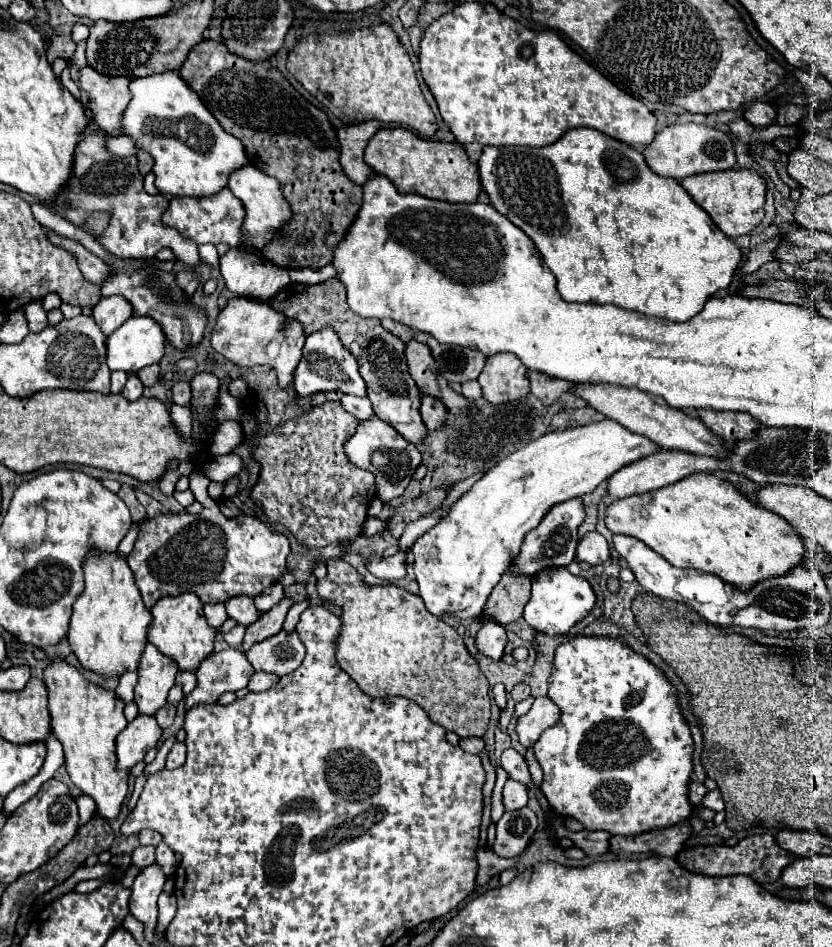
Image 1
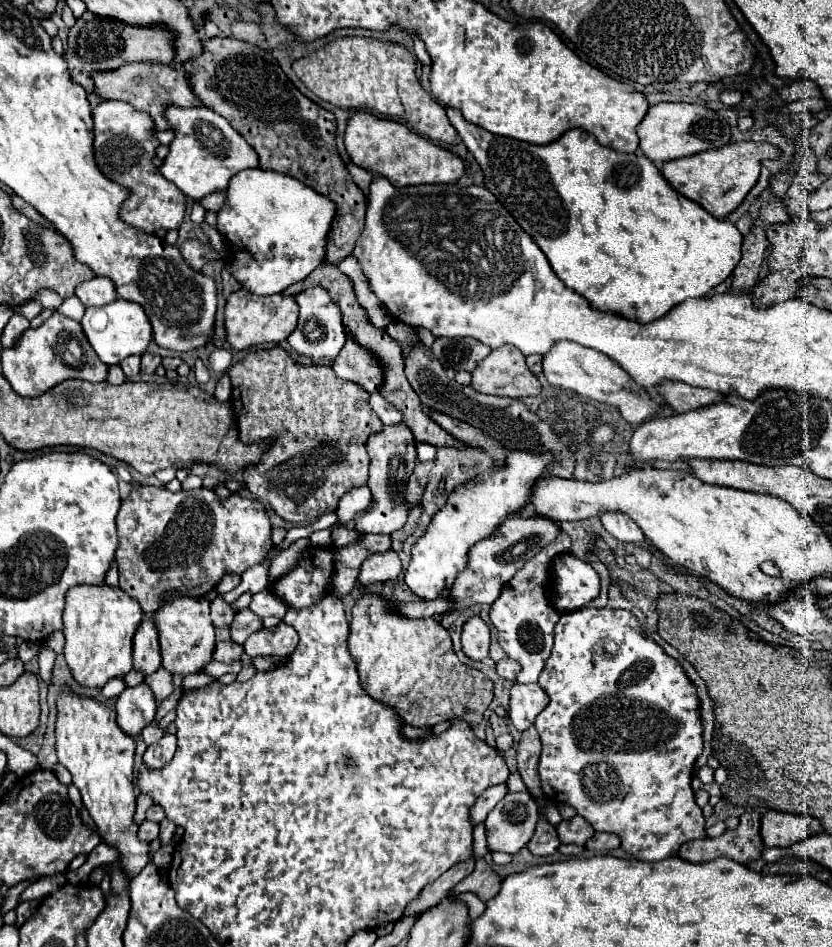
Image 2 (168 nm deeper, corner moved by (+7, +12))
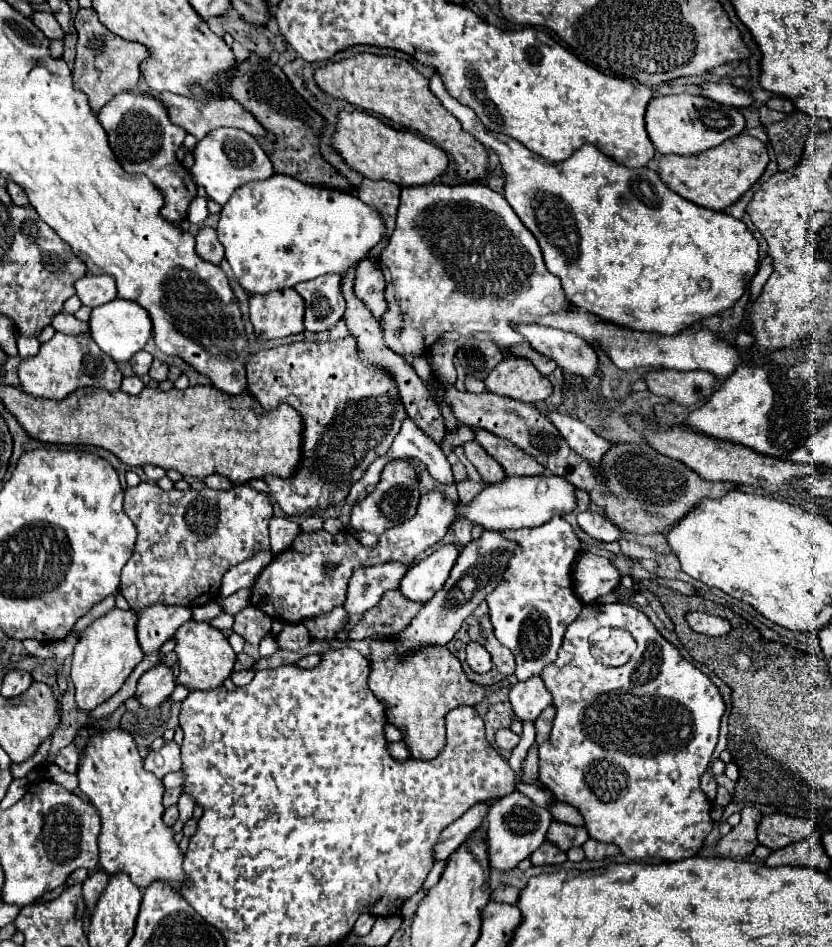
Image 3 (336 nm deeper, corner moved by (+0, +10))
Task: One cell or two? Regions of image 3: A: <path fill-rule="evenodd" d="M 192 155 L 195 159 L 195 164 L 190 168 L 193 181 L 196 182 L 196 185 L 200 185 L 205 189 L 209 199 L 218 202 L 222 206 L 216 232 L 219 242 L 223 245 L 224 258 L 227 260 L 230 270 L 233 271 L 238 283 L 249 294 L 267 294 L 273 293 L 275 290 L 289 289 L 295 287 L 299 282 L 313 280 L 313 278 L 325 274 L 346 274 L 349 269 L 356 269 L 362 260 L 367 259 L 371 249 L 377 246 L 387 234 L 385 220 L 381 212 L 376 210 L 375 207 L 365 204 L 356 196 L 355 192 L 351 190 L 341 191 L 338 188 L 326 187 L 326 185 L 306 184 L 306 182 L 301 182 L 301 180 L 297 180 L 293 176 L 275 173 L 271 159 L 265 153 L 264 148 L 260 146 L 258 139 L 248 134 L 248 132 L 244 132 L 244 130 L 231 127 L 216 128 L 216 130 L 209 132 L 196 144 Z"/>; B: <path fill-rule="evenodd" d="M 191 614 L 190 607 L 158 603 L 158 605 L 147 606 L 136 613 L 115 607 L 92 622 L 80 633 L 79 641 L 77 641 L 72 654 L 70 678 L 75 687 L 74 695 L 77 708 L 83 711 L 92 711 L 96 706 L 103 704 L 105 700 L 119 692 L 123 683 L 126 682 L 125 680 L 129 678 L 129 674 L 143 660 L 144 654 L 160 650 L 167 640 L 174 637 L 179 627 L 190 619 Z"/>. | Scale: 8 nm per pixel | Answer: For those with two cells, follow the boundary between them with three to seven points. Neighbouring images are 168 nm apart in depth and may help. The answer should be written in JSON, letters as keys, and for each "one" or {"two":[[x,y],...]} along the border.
{"A":{"two":[[276,173],[273,173],[266,179],[240,185],[222,207]]},"B":{"two":[[136,613],[136,640],[144,653]]}}

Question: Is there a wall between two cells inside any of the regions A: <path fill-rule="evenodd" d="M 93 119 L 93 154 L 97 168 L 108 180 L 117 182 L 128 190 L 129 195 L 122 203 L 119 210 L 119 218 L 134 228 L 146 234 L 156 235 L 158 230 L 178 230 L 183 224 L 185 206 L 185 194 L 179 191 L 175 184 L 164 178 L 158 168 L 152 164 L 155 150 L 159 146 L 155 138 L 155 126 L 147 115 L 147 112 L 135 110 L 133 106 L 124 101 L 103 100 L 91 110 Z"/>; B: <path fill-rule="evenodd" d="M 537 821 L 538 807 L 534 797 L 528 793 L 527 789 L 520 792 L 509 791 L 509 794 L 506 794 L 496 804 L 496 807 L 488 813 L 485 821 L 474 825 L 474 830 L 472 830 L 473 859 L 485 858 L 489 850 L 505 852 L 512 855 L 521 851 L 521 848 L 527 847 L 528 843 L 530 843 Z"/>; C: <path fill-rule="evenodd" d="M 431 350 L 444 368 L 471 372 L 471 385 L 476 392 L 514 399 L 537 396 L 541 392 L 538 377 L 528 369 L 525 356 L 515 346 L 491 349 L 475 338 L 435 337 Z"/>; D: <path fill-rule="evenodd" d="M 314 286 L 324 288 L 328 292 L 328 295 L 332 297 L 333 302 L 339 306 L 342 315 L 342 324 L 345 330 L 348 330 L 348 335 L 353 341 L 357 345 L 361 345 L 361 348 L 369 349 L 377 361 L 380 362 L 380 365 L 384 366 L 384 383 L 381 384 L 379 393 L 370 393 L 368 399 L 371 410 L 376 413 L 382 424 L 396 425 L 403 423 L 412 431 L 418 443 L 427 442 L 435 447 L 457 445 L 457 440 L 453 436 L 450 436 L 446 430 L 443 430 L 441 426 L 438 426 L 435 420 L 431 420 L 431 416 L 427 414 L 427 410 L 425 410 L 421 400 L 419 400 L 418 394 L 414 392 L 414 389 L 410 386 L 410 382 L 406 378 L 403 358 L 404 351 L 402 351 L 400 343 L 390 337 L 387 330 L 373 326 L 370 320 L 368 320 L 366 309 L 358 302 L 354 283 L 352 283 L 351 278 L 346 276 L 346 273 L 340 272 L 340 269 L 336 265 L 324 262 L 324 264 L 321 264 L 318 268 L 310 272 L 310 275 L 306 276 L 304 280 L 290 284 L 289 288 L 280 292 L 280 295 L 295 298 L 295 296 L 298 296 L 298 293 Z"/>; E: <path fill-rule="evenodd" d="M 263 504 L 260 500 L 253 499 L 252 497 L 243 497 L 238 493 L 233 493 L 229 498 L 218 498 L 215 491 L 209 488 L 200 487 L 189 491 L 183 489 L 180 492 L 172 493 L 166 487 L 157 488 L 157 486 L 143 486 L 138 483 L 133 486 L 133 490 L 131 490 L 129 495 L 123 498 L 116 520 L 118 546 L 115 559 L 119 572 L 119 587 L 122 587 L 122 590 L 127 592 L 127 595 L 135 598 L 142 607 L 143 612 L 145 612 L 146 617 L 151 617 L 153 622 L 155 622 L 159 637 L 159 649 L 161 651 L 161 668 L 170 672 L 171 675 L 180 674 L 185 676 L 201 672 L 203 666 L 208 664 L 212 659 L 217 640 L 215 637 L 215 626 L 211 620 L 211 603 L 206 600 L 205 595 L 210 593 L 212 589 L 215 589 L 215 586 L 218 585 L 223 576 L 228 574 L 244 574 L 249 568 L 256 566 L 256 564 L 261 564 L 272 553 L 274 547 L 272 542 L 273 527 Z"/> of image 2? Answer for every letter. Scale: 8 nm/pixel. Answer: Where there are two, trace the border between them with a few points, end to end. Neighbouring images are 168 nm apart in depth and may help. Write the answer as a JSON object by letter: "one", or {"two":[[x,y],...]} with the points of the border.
{"A":"one","B":{"two":[[485,821],[486,846],[489,849]]},"C":{"two":[[491,349],[481,361],[471,372]]},"D":{"two":[[378,393],[401,413],[402,422]]},"E":{"two":[[204,597],[166,592],[159,599],[151,617]]}}

